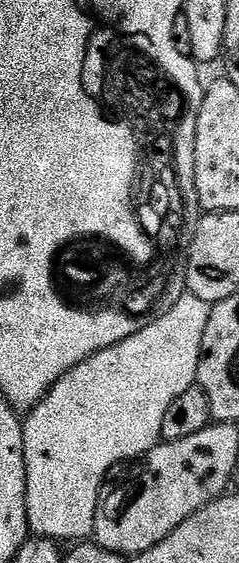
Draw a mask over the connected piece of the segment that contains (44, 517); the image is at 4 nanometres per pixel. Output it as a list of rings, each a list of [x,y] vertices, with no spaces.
[[[192,294],[181,296],[179,302],[175,302],[175,306],[171,306],[171,310],[167,310],[167,314],[154,316],[147,326],[143,326],[143,330],[131,334],[131,338],[123,338],[123,342],[119,342],[107,350],[99,350],[95,354],[91,354],[91,358],[79,362],[79,366],[75,366],[67,374],[63,374],[63,378],[59,378],[59,382],[55,382],[55,386],[51,386],[48,394],[24,417],[25,465],[27,466],[27,522],[29,523],[29,531],[34,537],[45,537],[56,542],[64,542],[63,540],[85,542],[92,537],[97,506],[103,499],[101,487],[104,486],[105,479],[109,476],[109,471],[116,464],[123,463],[124,460],[133,460],[136,456],[138,458],[144,457],[149,451],[162,443],[163,418],[167,414],[169,407],[171,407],[171,402],[175,402],[175,398],[187,394],[187,390],[196,385],[199,358],[203,350],[203,330],[207,330],[210,307],[207,302],[203,302],[203,298],[195,298]]]

